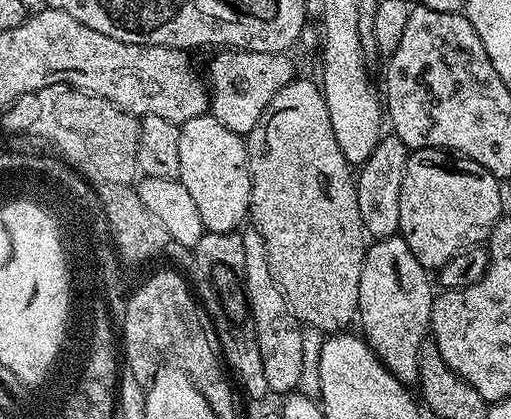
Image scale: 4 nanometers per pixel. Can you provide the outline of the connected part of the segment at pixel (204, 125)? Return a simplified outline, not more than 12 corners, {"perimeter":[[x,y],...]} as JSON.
{"perimeter":[[217,117],[180,126],[178,180],[209,233],[239,230],[245,138]]}

